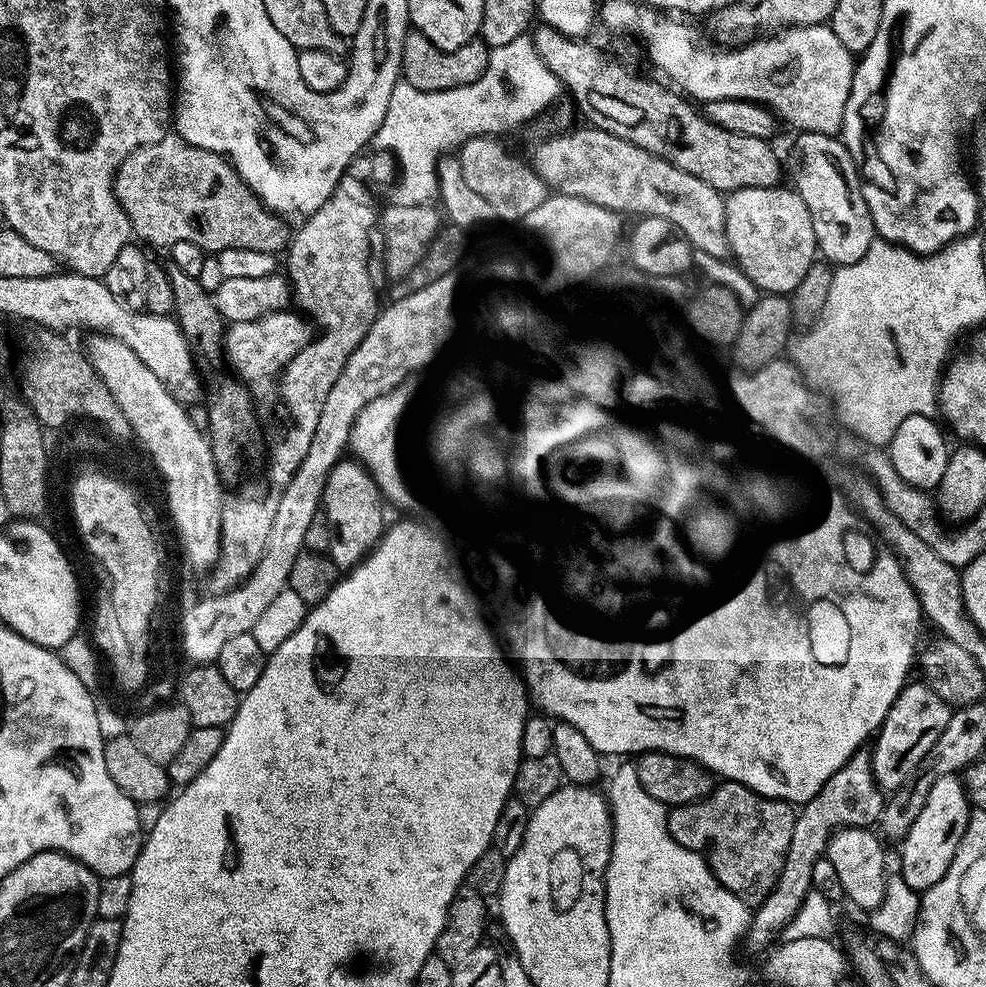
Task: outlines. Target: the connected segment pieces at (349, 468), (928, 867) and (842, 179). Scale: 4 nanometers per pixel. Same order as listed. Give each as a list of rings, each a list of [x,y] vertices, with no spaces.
[[[352,458],[337,460],[328,472],[322,497],[322,519],[331,532],[326,555],[336,569],[355,568],[380,543],[380,537],[386,531],[380,504],[380,490],[364,465]]]
[[[959,775],[938,778],[933,789],[926,798],[926,806],[922,806],[922,814],[910,826],[910,834],[899,845],[900,868],[898,875],[904,879],[906,886],[923,894],[946,870],[950,870],[950,862],[954,862],[954,854],[958,850],[958,842],[964,840],[964,832],[968,828],[970,805],[964,789],[964,781]]]
[[[800,132],[792,144],[792,181],[791,187],[806,202],[810,218],[814,222],[814,234],[819,255],[832,266],[853,264],[870,250],[872,241],[877,239],[876,227],[864,197],[865,185],[862,183],[860,169],[852,160],[843,139],[827,136],[821,132]]]

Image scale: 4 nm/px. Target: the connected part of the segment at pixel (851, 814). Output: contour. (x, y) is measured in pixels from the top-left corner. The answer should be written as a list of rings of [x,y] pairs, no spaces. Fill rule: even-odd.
[[[864,750],[858,751],[848,759],[846,766],[842,766],[842,770],[838,770],[838,774],[828,779],[815,798],[799,809],[782,874],[772,893],[751,913],[746,944],[763,953],[783,933],[784,927],[794,918],[803,899],[812,890],[814,866],[827,853],[830,838],[839,828],[872,828],[885,810],[886,796],[872,773],[871,755]]]

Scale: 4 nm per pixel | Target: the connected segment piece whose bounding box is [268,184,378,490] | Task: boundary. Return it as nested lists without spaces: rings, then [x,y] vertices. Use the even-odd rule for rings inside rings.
[[[339,184],[334,194],[313,216],[307,217],[300,229],[291,233],[286,257],[288,256],[287,279],[290,281],[290,292],[301,304],[299,307],[310,314],[311,319],[324,331],[324,336],[317,335],[289,364],[285,364],[279,373],[280,396],[284,399],[284,408],[288,411],[288,420],[292,425],[284,432],[284,437],[272,448],[272,457],[268,460],[268,476],[276,480],[277,489],[283,490],[288,481],[302,466],[302,458],[306,458],[306,450],[310,450],[310,442],[314,439],[314,429],[318,426],[318,418],[322,414],[322,402],[326,402],[326,394],[334,382],[338,382],[338,374],[342,374],[342,366],[350,358],[350,354],[362,342],[376,321],[378,303],[376,304],[376,288],[372,285],[372,276],[368,273],[368,235],[374,232],[374,208],[366,206],[366,200],[346,200],[342,185]]]

